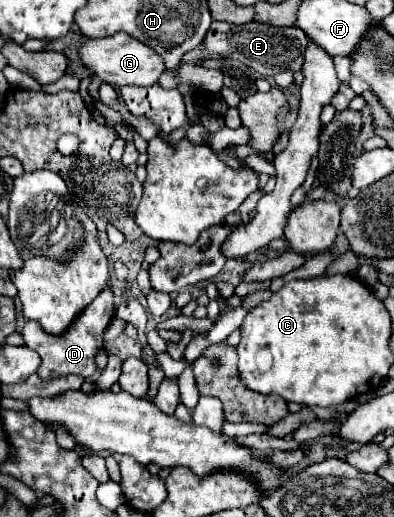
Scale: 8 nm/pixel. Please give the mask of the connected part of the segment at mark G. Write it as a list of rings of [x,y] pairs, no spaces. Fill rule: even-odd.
[[[114,33],[106,39],[90,39],[80,47],[80,57],[84,65],[98,75],[102,81],[122,87],[122,85],[136,85],[136,87],[150,87],[158,81],[158,77],[166,71],[166,65],[154,49],[148,45],[142,45],[134,37],[126,33]]]

